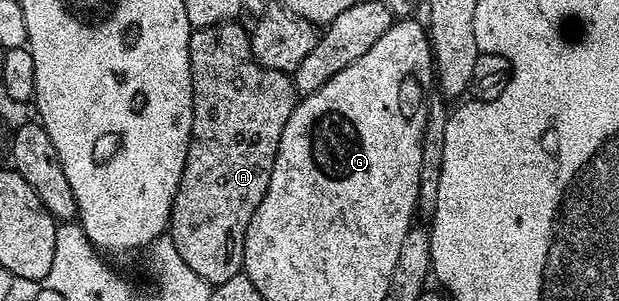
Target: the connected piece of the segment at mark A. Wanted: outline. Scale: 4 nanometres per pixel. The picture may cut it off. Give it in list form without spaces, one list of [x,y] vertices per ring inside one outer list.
[[[230,21],[198,27],[189,36],[193,124],[167,228],[167,235],[173,239],[175,249],[188,268],[210,285],[242,274],[247,225],[255,209],[259,209],[259,201],[263,201],[267,185],[271,185],[271,169],[275,165],[283,129],[299,102],[292,74],[259,65],[251,53],[246,28],[244,31],[239,24]]]

